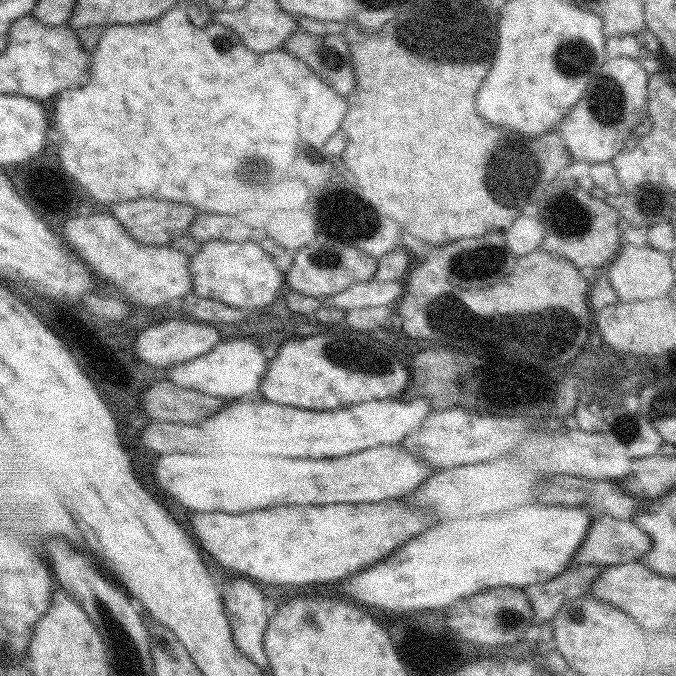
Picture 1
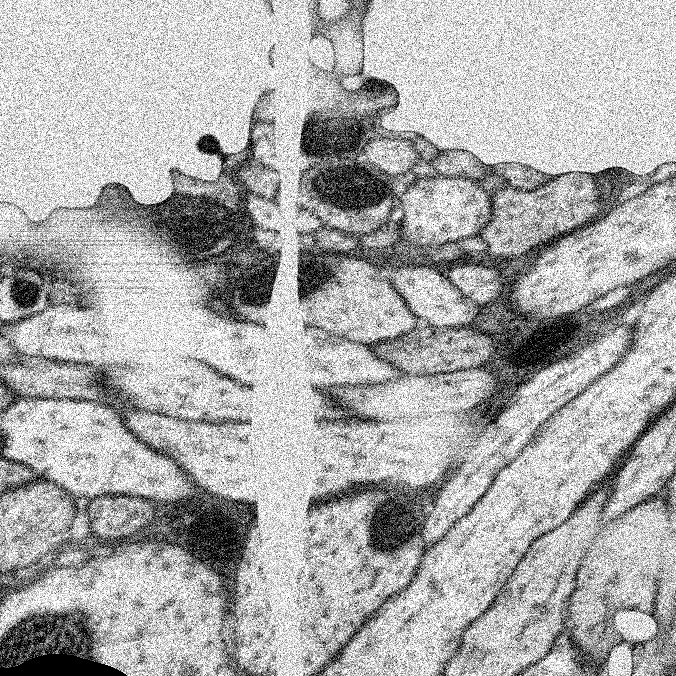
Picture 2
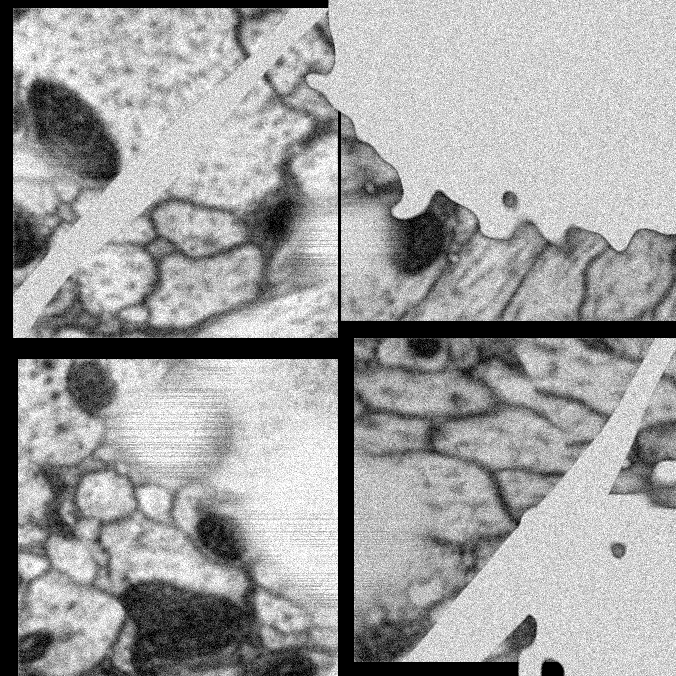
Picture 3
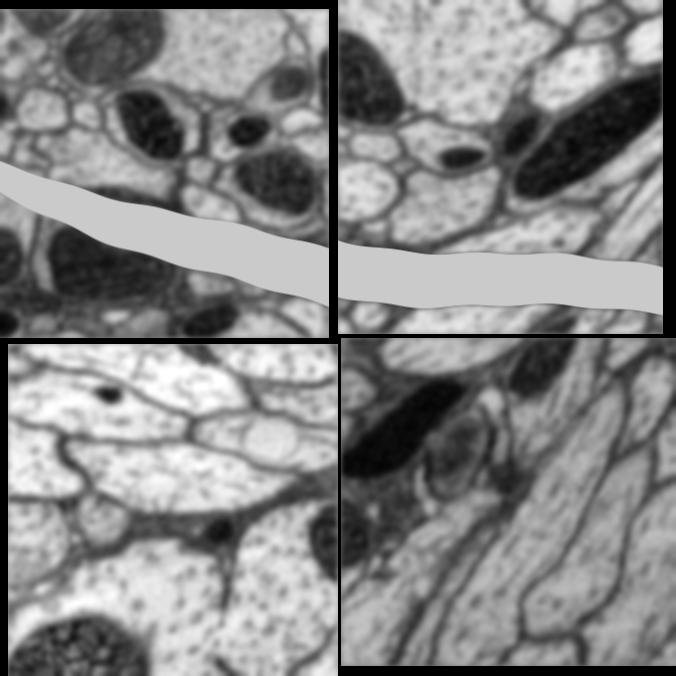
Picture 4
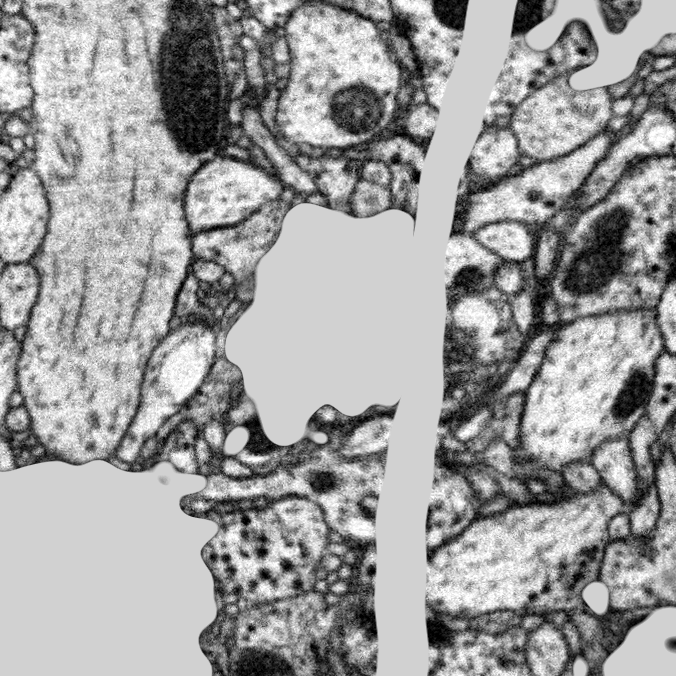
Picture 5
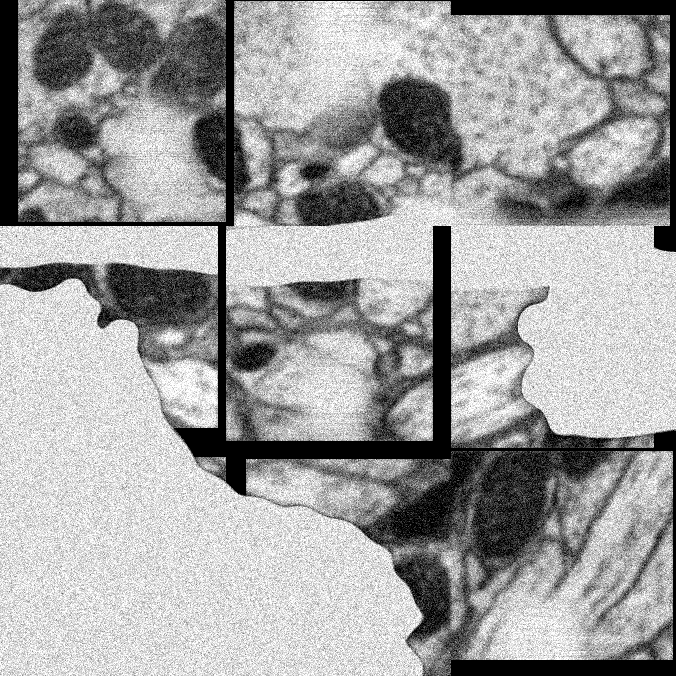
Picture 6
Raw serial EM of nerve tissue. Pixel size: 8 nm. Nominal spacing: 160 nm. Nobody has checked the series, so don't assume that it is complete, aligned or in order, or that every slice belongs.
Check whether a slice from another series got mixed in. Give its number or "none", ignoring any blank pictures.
5

